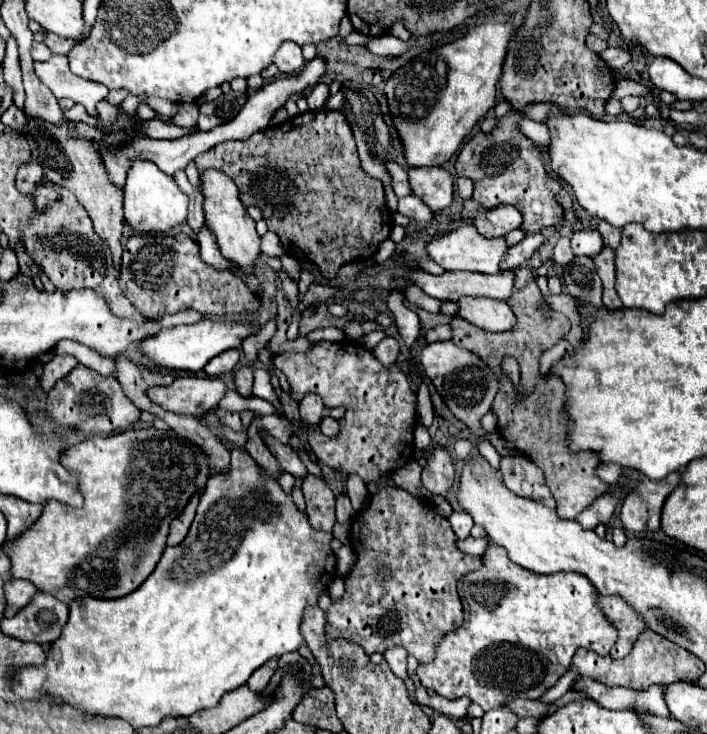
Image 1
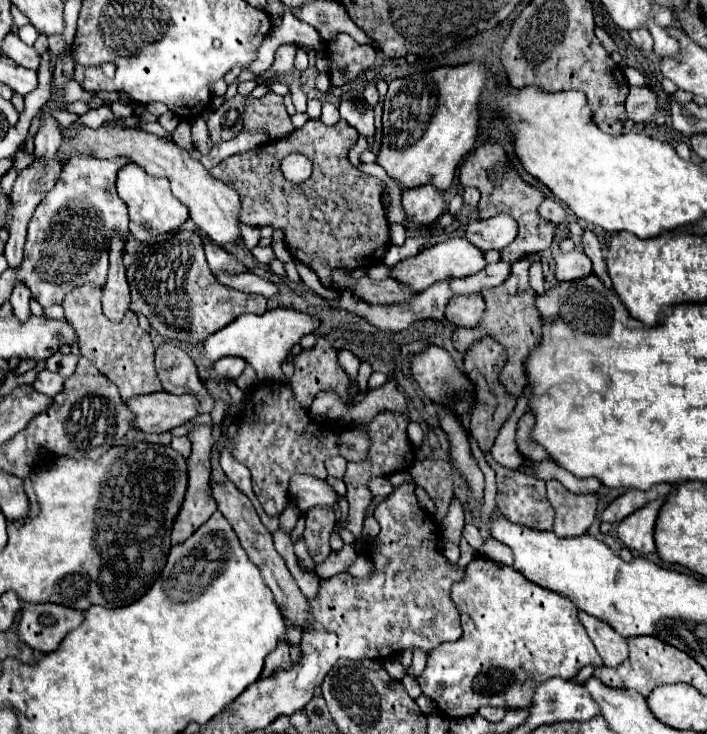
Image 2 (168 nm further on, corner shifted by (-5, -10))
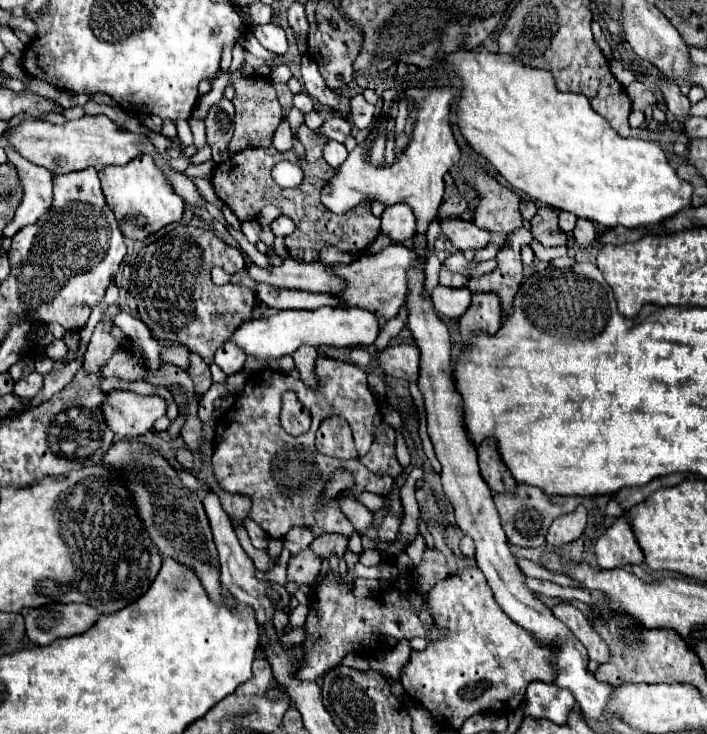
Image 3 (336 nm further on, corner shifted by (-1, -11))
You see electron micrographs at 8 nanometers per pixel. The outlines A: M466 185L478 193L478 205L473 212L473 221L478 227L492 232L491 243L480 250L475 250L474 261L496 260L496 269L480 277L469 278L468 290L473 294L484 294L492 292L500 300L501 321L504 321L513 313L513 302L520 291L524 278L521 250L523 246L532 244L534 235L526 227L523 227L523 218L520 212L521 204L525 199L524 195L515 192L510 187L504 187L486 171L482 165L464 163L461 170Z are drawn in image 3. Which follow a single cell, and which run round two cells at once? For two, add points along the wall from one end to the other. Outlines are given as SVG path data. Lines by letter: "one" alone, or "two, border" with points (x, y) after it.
A: two, border (522, 227), (520, 226), (514, 230), (505, 239), (501, 249), (495, 256), (496, 259)

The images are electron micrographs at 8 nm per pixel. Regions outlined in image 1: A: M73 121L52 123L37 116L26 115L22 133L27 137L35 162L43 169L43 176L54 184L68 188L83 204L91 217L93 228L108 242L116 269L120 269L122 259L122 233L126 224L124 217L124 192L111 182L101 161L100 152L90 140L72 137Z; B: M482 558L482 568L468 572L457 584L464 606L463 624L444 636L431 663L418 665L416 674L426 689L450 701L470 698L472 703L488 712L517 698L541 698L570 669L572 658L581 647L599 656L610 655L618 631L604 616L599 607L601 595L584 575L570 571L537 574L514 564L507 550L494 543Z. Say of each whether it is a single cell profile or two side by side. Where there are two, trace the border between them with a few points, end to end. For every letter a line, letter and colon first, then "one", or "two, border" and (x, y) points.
A: one
B: one

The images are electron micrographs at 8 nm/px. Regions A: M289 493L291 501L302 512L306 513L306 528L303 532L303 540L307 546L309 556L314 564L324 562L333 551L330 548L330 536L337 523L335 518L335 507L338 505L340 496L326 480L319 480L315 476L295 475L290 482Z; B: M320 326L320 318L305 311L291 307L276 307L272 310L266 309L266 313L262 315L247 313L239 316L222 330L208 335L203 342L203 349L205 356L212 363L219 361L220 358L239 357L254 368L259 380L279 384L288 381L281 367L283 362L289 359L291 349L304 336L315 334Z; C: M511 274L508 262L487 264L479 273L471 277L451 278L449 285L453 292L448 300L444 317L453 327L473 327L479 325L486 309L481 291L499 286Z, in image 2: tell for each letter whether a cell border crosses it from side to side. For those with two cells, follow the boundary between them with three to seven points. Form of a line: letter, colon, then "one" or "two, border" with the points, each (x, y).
A: two, border (334, 507), (315, 505), (305, 512)
B: one
C: two, border (480, 293), (466, 294), (453, 295)

